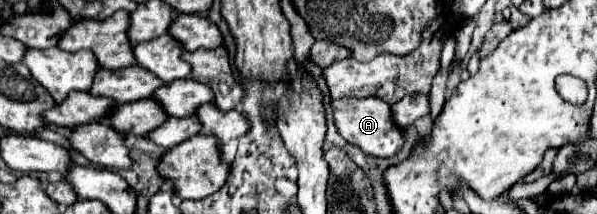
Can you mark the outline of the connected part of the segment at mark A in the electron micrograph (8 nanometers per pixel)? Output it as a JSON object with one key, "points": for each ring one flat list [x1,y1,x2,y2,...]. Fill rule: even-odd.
{"points":[[340,98,340,100,332,100,330,106,334,112,334,124,336,124,338,134,350,144,362,148,366,154,390,158,402,148,402,142,404,142,402,130,394,126,390,118,390,106,382,102,380,98,364,98,364,100]]}

